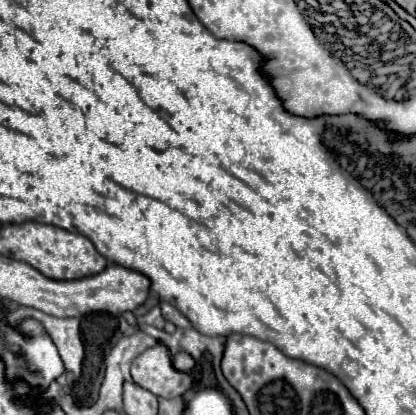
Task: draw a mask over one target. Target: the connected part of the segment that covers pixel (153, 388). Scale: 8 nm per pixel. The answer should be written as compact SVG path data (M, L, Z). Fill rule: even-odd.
M162 343L138 355L132 363L130 373L136 385L148 389L150 393L156 393L158 397L168 397L168 399L184 395L192 385L190 375L180 373L172 367L168 349Z

